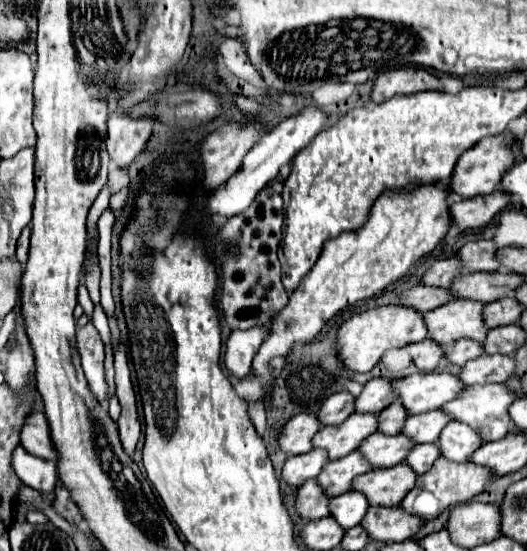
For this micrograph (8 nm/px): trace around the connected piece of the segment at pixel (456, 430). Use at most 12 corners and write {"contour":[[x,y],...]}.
{"contour":[[452,420],[436,444],[442,458],[468,462],[482,438],[466,424]]}

